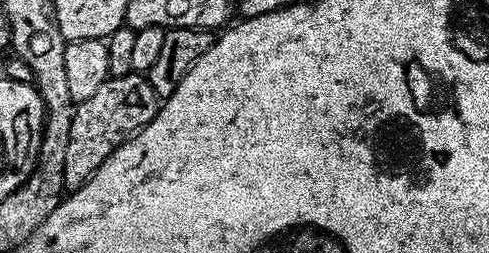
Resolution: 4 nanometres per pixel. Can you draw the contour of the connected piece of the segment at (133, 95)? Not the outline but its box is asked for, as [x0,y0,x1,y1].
[63,72,159,191]

